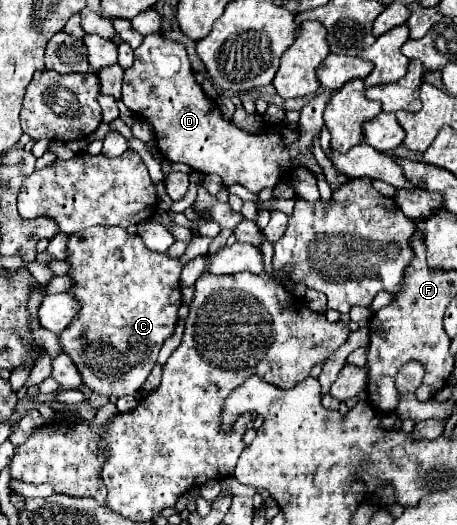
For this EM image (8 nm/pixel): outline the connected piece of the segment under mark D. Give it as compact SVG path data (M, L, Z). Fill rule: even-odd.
M162 34L144 36L142 44L134 50L134 64L124 72L122 82L122 102L136 116L152 124L160 154L164 158L176 158L168 162L188 164L190 168L204 174L218 174L222 176L224 186L242 184L254 194L258 194L262 188L274 188L282 174L292 168L306 166L312 172L320 172L320 166L310 152L310 144L324 126L322 112L328 100L330 94L324 92L314 96L302 108L302 132L292 132L286 124L280 124L268 126L260 136L248 134L226 120L218 106L204 94L202 86L194 78L184 44L164 38Z

